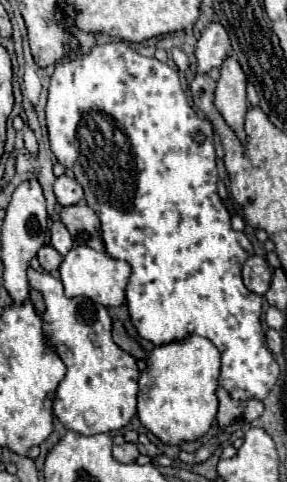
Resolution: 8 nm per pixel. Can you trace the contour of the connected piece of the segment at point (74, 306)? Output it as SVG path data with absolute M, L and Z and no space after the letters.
M27 269L29 285L41 291L45 299L45 313L43 313L43 335L45 341L57 351L61 361L67 367L65 379L59 383L53 399L53 413L65 425L65 429L77 431L81 435L97 435L97 433L111 433L115 429L125 427L131 417L137 413L137 379L139 369L135 359L119 349L111 339L111 317L107 309L99 303L93 303L87 297L67 297L63 291L63 283L49 273L41 273L35 269Z

